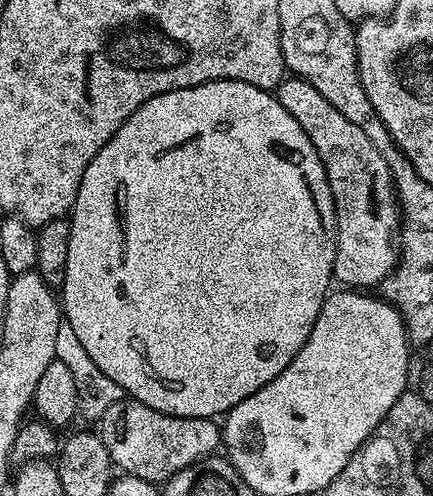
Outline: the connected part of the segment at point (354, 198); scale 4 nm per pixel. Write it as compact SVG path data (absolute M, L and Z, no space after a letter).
M295 75L285 76L284 80L276 86L274 95L294 119L298 119L298 127L306 131L310 143L314 143L314 151L318 151L318 159L322 159L322 167L326 171L326 179L330 183L330 195L334 199L336 212L336 254L334 255L333 278L341 281L341 286L351 287L356 291L368 291L379 286L381 281L387 279L396 268L398 260L397 233L402 224L402 214L396 199L396 187L392 183L392 172L382 159L378 147L366 139L366 131L357 127L334 107L334 103L326 103L322 94L310 83L306 83Z

